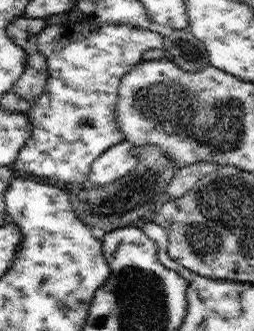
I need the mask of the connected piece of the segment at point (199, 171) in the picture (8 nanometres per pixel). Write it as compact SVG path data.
M215 160L208 162L197 162L184 168L176 168L172 180L166 187L167 198L180 198L184 196L203 176L210 174L220 164L215 164Z

